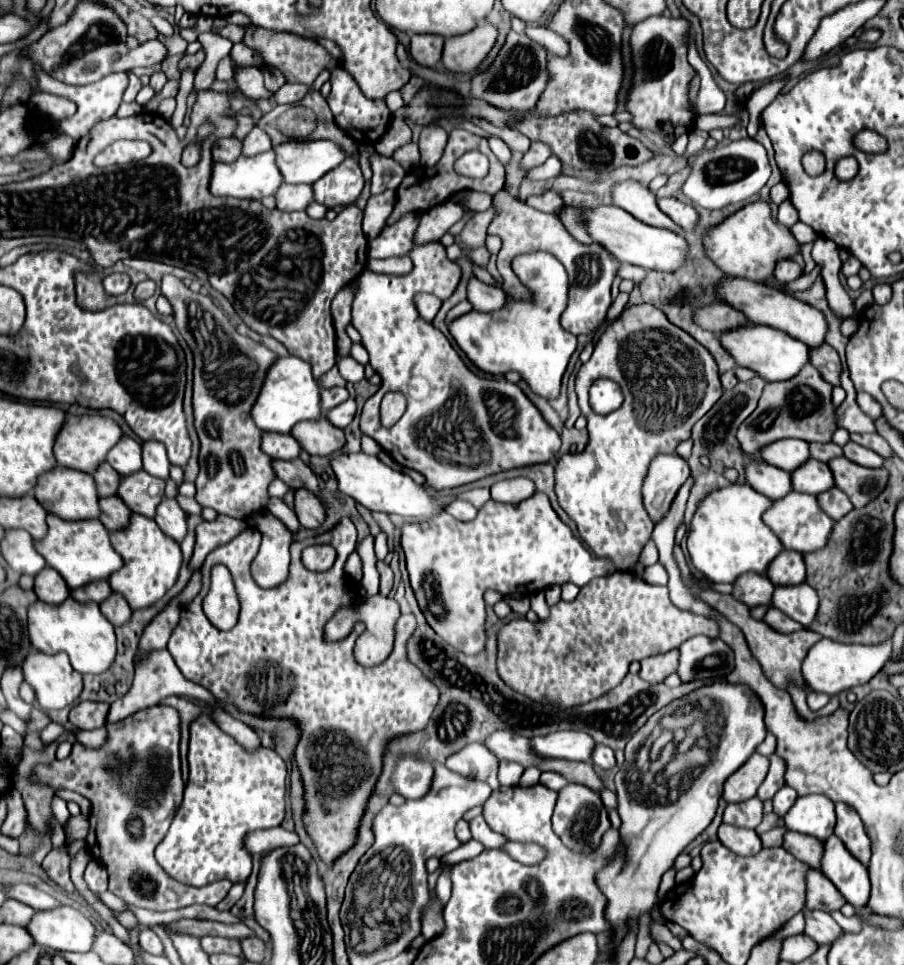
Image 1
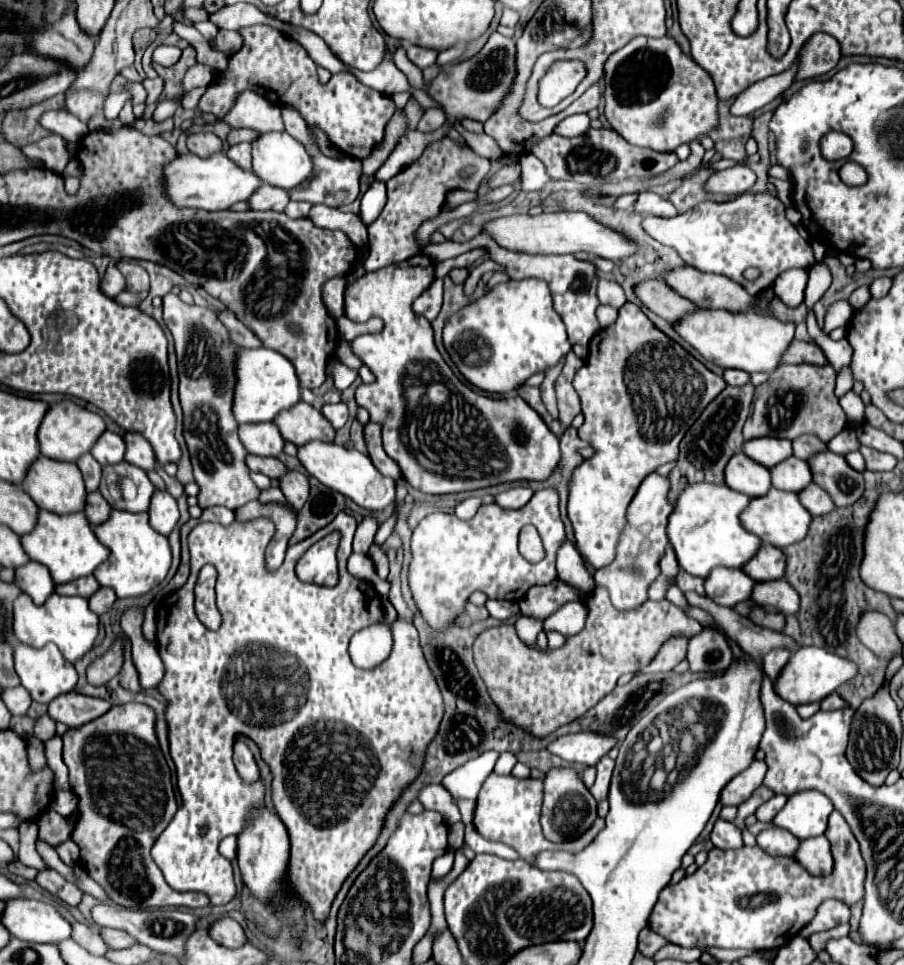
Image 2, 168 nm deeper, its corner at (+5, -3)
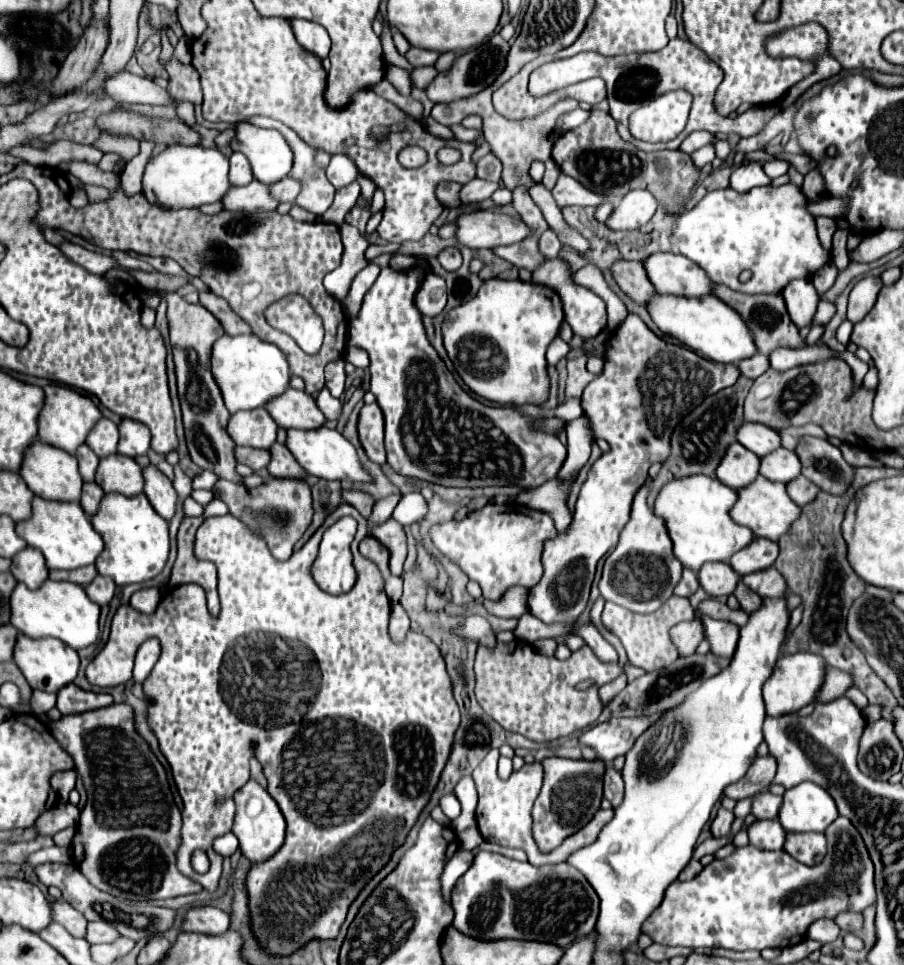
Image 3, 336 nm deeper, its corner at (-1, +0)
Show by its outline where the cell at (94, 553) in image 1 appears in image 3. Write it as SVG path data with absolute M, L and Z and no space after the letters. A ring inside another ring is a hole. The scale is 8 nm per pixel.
M34 496L32 500L32 516L28 520L22 520L16 524L16 532L20 538L26 540L28 546L38 548L44 558L46 566L52 570L74 570L88 564L94 564L98 554L104 548L104 542L100 534L94 532L90 524L90 516L82 510L82 506L76 504L60 504L60 502L48 502L44 498Z

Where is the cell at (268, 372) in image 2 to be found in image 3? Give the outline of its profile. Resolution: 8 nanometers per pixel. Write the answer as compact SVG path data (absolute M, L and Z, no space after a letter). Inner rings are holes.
M224 334L220 340L216 340L214 348L212 348L212 376L216 376L216 384L220 384L220 392L224 396L224 404L230 414L236 414L238 410L260 408L288 388L290 368L286 356L280 352L278 346L264 342L254 334L248 336Z

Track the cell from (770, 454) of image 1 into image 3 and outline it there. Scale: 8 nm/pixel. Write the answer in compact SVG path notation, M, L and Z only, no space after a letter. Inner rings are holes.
M744 422L736 430L736 440L760 458L766 456L768 452L774 452L776 448L780 448L778 432L764 424L756 424L756 422Z

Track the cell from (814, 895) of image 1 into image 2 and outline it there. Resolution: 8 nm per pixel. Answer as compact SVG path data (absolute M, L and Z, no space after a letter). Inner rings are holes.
M826 899L820 903L816 917L798 933L798 937L808 939L812 933L828 931L838 923L846 923L848 919L850 919L850 909L846 903L842 903L840 899Z

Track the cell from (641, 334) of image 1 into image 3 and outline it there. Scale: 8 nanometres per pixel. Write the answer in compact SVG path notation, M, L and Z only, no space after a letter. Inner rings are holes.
M628 314L624 324L612 332L612 338L608 340L606 348L604 370L586 386L582 394L582 408L584 414L590 418L594 436L604 438L610 444L610 450L592 464L588 478L582 484L580 496L576 500L568 532L562 532L556 538L544 542L544 552L542 552L544 576L536 586L528 590L528 612L532 612L532 616L542 620L544 624L554 624L554 622L574 624L578 620L578 616L584 612L588 602L596 564L608 550L612 550L618 544L618 534L630 518L632 498L636 490L646 482L650 464L662 462L670 454L672 432L658 432L658 428L662 426L670 428L672 424L676 424L676 420L686 416L686 412L698 406L706 396L712 396L718 390L736 384L738 376L740 370L734 364L718 364L694 356L694 352L684 350L684 346L674 346L660 340L656 334L652 334L646 328L646 324L636 314Z

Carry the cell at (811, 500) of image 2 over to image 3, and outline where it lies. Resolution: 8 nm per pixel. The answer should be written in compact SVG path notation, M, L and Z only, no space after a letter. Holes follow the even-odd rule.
M798 476L796 480L790 480L786 484L786 488L788 488L788 496L792 496L792 500L796 500L796 504L800 504L800 506L812 502L816 498L816 494L820 492L820 488L816 488L816 484L812 484L804 476Z

